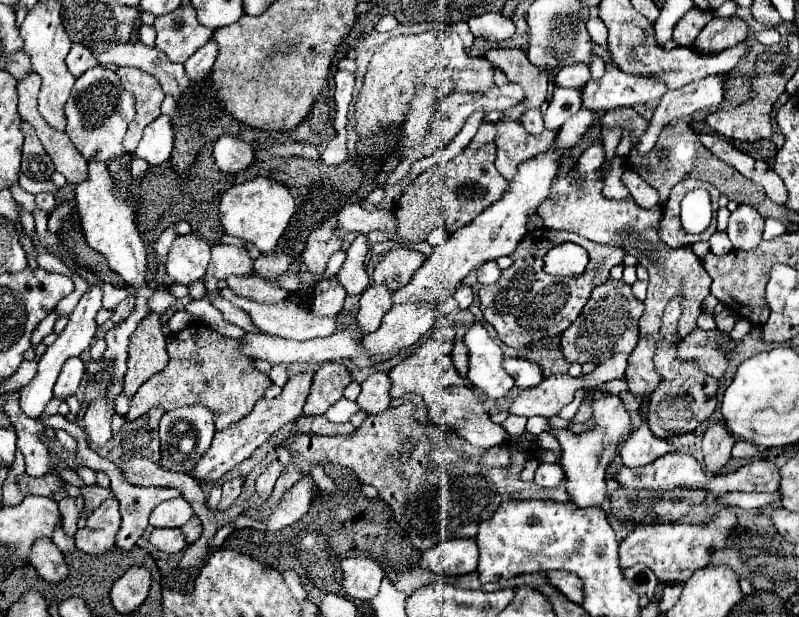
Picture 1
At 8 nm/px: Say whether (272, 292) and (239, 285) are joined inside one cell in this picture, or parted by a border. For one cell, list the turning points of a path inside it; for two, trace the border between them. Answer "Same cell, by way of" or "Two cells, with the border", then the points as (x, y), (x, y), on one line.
Same cell, by way of (256, 286)

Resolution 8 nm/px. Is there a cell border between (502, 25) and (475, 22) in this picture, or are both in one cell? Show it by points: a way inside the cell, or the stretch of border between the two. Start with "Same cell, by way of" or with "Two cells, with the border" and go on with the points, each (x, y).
Same cell, by way of (489, 25)

